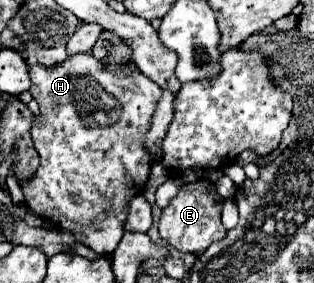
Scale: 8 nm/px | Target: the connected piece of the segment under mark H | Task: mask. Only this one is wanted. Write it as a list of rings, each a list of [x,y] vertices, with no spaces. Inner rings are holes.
[[[74,54],[56,66],[30,66],[30,94],[40,106],[40,114],[32,118],[32,140],[40,154],[40,166],[34,178],[22,184],[26,204],[40,216],[54,222],[58,228],[82,236],[82,244],[98,254],[112,252],[124,234],[124,218],[104,218],[116,214],[124,216],[126,204],[142,192],[150,174],[150,156],[142,146],[154,106],[162,96],[162,88],[146,78],[142,72],[128,76],[106,68],[90,54]]]

